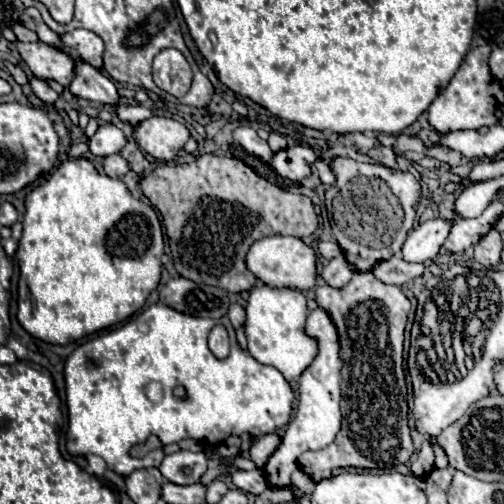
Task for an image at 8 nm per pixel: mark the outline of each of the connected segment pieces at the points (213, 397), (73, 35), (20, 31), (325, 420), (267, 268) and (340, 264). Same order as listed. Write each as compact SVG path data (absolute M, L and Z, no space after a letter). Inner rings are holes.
M152 304L140 314L126 320L124 326L80 344L64 364L64 380L68 406L68 454L84 458L96 454L104 458L108 468L120 476L130 476L134 470L160 466L160 460L164 458L162 448L150 450L140 458L132 456L132 448L144 444L152 434L162 442L162 446L180 442L184 438L194 438L204 444L220 444L230 434L240 436L242 432L250 432L258 438L288 424L294 400L290 384L276 368L258 364L250 354L240 350L234 328L230 326L226 316L220 320L200 320L194 316L184 316L164 304ZM216 324L224 324L230 334L232 348L226 360L216 360L206 344L208 332ZM178 384L188 392L188 400L184 402L174 398L172 394L172 388Z
M72 30L62 36L64 44L74 48L80 58L88 64L92 64L96 70L102 70L102 54L104 54L104 42L100 36L96 36L90 30Z
M18 22L16 26L12 24L12 32L16 34L16 38L18 38L20 42L38 42L38 36L36 36L32 30L24 28L20 22Z
M320 308L308 314L306 320L306 334L318 342L318 356L314 362L302 372L298 380L298 410L290 424L284 430L284 436L280 440L280 446L276 452L268 458L264 464L264 474L270 488L286 488L290 486L290 474L296 468L296 458L306 450L322 450L326 448L336 434L340 432L342 413L340 410L341 376L340 356L338 356L338 344L336 344L336 328L332 328L332 320L328 320L328 314Z
M268 236L256 240L246 254L248 270L270 288L298 288L306 290L316 284L316 254L302 240L292 236Z
M340 254L336 260L330 260L330 262L322 268L322 272L320 272L322 280L324 280L328 286L332 286L332 288L342 288L342 286L346 286L348 280L352 278L352 274L354 274L354 268L346 262L346 258L344 258L342 254Z

